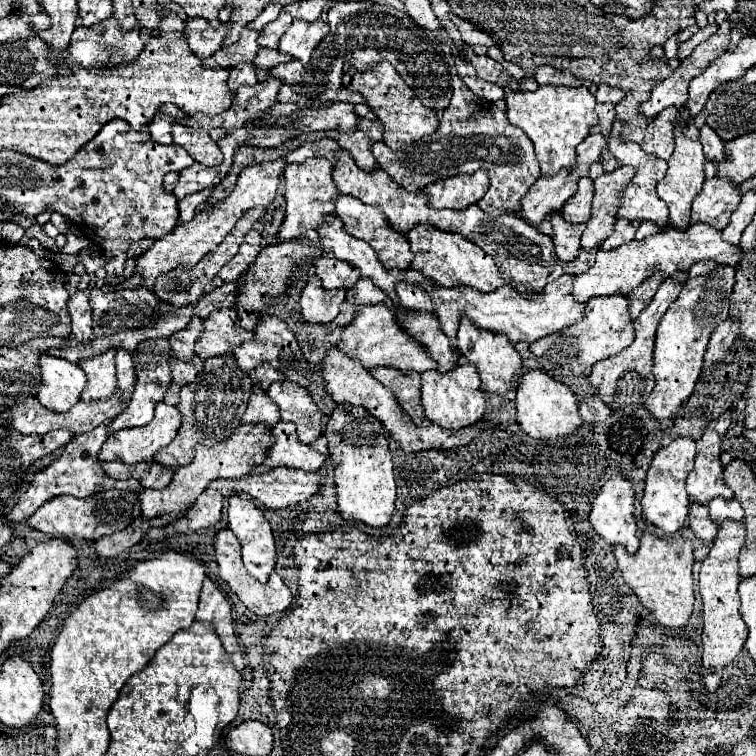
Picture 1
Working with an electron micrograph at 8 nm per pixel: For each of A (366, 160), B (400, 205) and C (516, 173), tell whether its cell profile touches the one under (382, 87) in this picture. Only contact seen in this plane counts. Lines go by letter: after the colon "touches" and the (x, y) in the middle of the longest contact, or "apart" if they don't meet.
A: touches (382, 129)
B: apart
C: touches (415, 141)

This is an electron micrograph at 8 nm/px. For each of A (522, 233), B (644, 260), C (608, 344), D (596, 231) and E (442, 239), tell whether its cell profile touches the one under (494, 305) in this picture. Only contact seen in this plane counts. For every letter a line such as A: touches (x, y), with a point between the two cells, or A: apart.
A: touches (523, 294)
B: touches (573, 295)
C: touches (563, 327)
D: apart
E: touches (470, 287)

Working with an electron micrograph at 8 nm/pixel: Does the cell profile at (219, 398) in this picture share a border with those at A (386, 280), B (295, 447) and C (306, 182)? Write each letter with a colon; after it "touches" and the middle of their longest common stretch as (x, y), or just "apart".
A: apart
B: apart
C: apart

